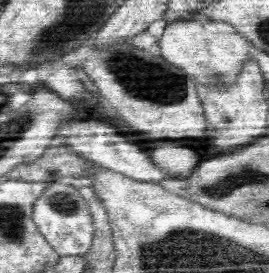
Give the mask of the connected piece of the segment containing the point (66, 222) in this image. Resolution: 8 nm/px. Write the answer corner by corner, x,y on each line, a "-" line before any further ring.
59,181
50,182
33,203
32,217
45,240
59,253
60,257
82,256
90,249
94,228
90,210
85,199
74,186

